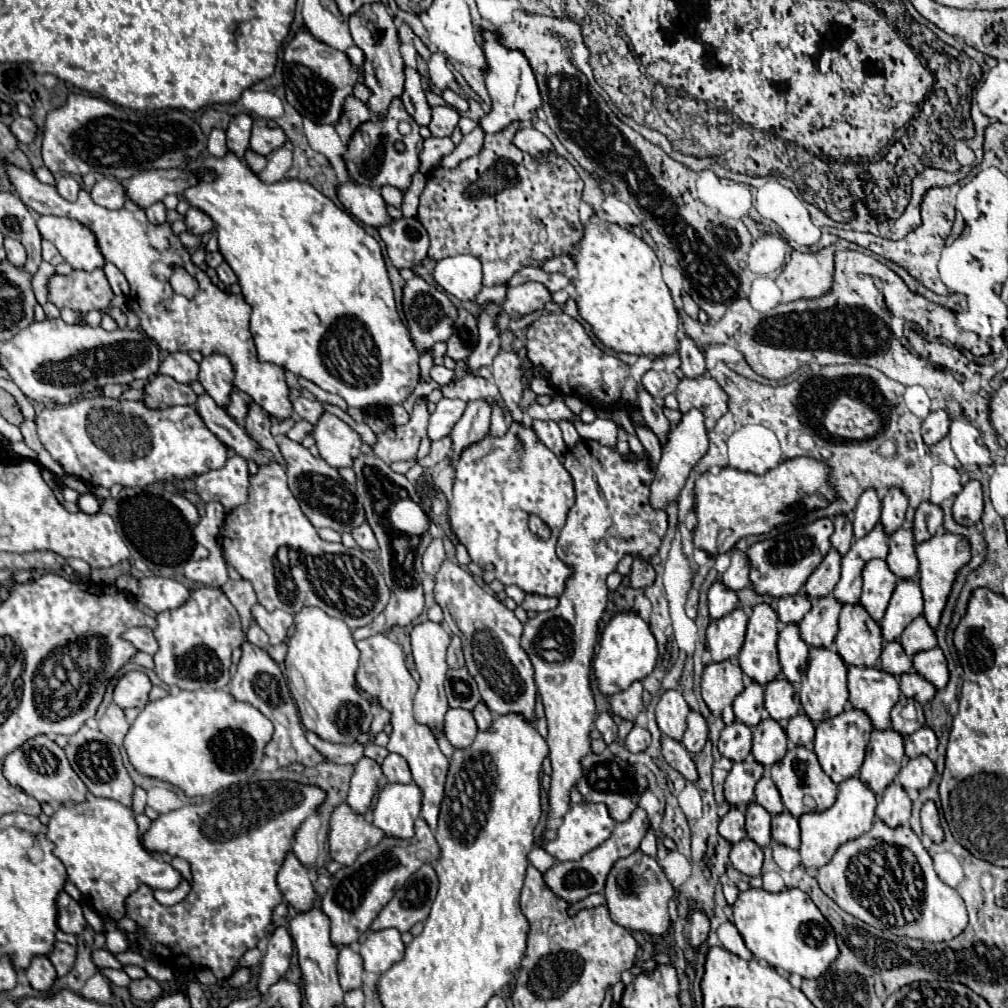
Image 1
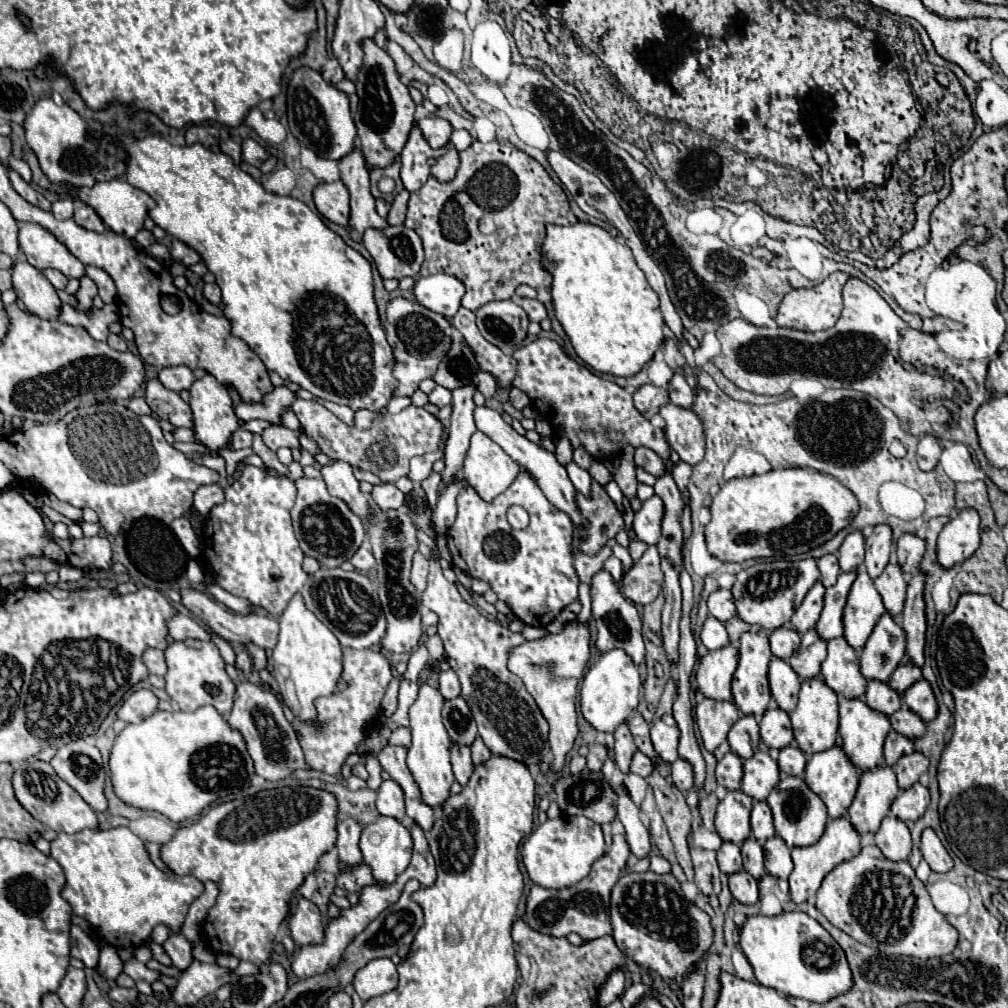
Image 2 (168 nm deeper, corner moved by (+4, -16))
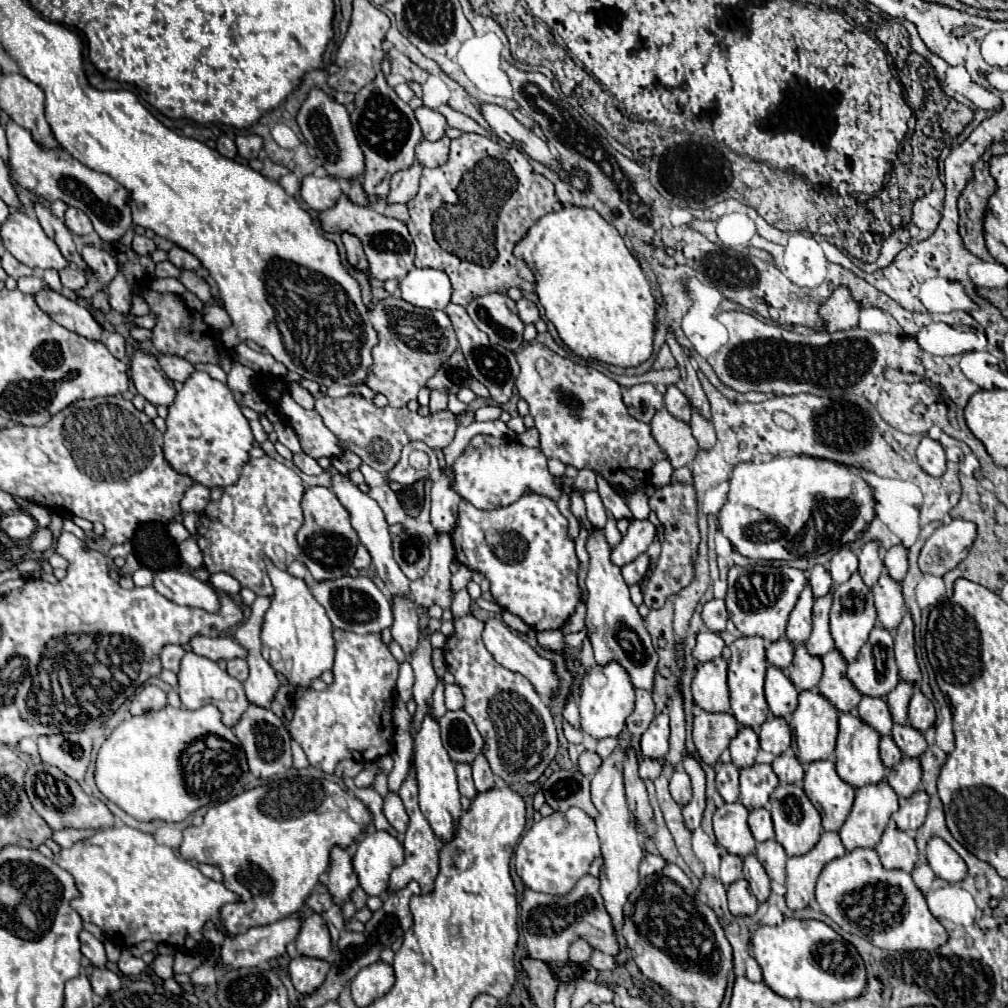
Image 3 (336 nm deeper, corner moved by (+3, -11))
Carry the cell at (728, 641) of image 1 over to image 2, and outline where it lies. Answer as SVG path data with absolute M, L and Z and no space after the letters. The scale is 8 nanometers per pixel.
M727 644L715 652L707 652L701 658L697 670L697 688L707 698L731 700L731 680L739 664L739 650Z

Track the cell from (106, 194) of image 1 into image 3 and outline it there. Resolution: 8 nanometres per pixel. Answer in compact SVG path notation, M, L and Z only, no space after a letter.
M68 207L68 209L66 209L64 223L66 223L66 227L68 227L74 235L90 235L90 233L94 233L90 219L84 215L84 211L80 211L80 209L76 209L76 207Z

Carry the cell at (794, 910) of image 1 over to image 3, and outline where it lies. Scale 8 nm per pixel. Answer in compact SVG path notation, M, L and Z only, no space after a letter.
M784 919L782 925L776 927L758 927L752 939L752 953L754 959L762 967L764 983L786 999L806 999L816 1005L830 1007L834 1003L856 999L864 993L866 987L866 967L860 959L860 953L854 945L848 947L848 943L826 923L822 921L804 921L804 919Z

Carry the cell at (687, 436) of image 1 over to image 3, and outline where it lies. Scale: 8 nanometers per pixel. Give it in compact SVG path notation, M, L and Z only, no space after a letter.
M632 521L622 541L612 547L612 563L616 563L616 567L632 563L654 541L654 533L656 531L650 521Z

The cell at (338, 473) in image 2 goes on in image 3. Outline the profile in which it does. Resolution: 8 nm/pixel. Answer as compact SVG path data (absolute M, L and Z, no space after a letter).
M338 473L338 475L332 477L332 491L334 491L334 495L340 499L340 503L348 509L350 519L352 519L352 527L356 529L362 545L368 549L368 553L370 553L370 557L372 557L372 563L374 563L374 567L376 567L376 573L378 573L380 579L384 581L384 585L386 585L386 589L390 591L390 595L392 595L392 597L398 597L398 595L400 595L400 597L410 599L410 587L408 587L410 581L406 579L406 575L400 571L400 567L396 565L396 561L394 561L394 557L392 557L392 539L390 539L390 533L388 533L388 523L386 523L384 513L382 513L382 509L378 507L378 503L376 503L370 495L362 493L356 485L352 485L342 473Z

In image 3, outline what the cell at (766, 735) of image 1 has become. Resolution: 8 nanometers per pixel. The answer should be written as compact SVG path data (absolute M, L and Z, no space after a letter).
M752 765L740 771L740 803L750 811L764 807L778 787L778 777L770 765Z

